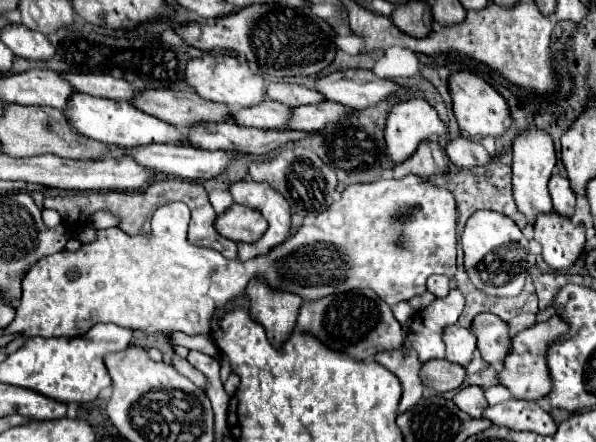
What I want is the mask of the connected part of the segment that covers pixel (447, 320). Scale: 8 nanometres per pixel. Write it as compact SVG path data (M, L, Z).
M450 290L442 300L434 300L424 310L416 312L410 328L406 330L406 348L414 348L420 362L432 358L444 358L444 340L442 332L446 326L456 324L464 308L464 296L460 290Z

